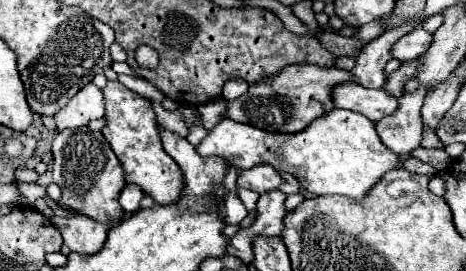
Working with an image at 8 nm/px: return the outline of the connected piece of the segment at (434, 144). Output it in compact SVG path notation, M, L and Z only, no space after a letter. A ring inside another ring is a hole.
M425 131L423 133L421 147L425 147L425 149L445 149L445 145L437 139L437 133L435 131Z

